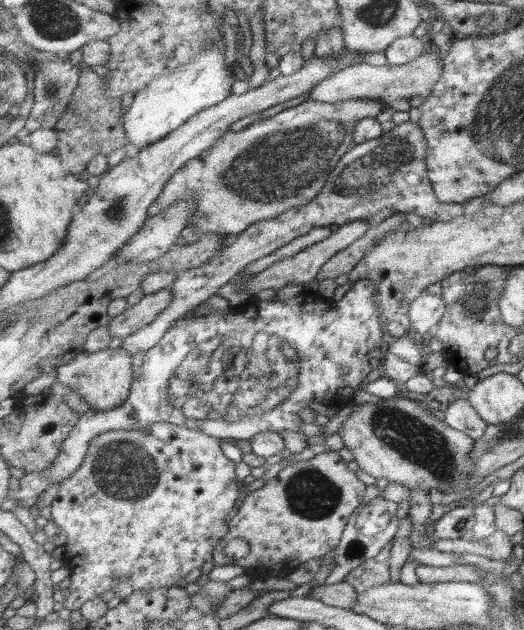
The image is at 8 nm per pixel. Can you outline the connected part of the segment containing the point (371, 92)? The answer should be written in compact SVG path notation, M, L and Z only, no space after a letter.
M429 48L416 60L403 65L393 65L387 62L385 65L373 66L368 63L360 63L350 65L347 69L340 69L310 90L308 98L331 103L342 100L358 100L358 98L382 102L389 107L389 111L384 110L384 112L375 116L381 124L391 120L393 111L408 112L412 108L419 109L422 102L432 94L436 80L442 74L441 70L442 61L440 61L436 50Z

